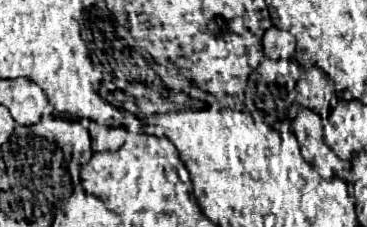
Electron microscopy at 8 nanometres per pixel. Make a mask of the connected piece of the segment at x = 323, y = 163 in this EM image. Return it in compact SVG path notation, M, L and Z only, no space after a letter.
M302 108L292 122L292 132L300 144L304 162L312 166L322 178L342 178L346 180L350 174L350 162L338 158L322 138L322 122L320 116L308 108Z

